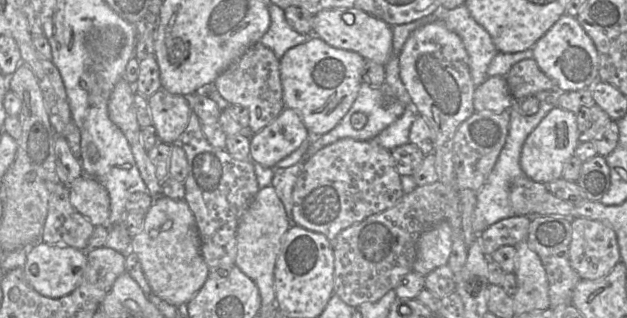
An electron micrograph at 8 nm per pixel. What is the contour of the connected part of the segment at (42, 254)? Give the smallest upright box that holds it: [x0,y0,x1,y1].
[23,241,85,298]

